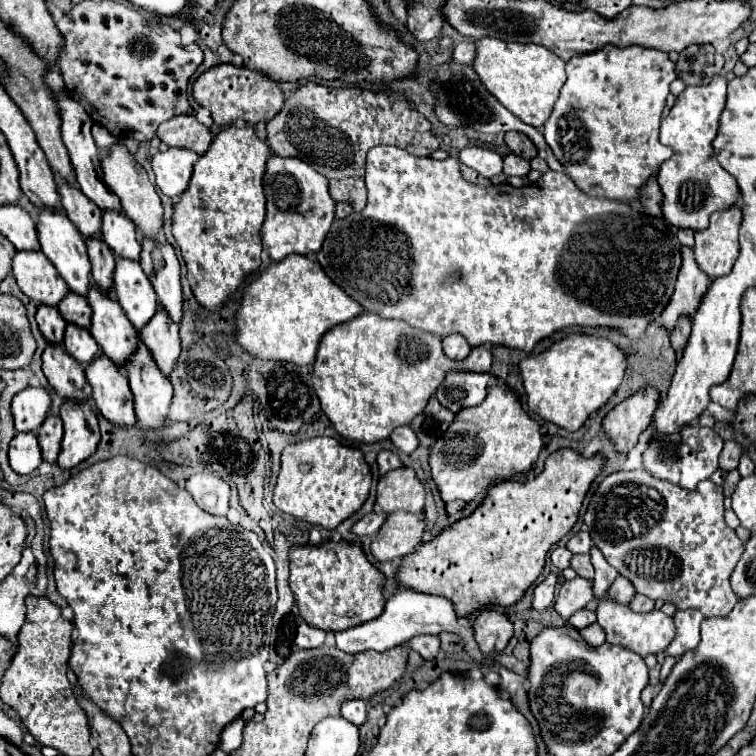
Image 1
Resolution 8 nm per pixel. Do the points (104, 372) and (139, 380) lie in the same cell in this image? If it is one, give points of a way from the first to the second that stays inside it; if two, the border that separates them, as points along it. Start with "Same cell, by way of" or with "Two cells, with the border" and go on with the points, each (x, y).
Two cells, with the border (123, 371), (123, 373), (127, 376), (133, 394), (133, 407), (137, 418), (137, 425)

